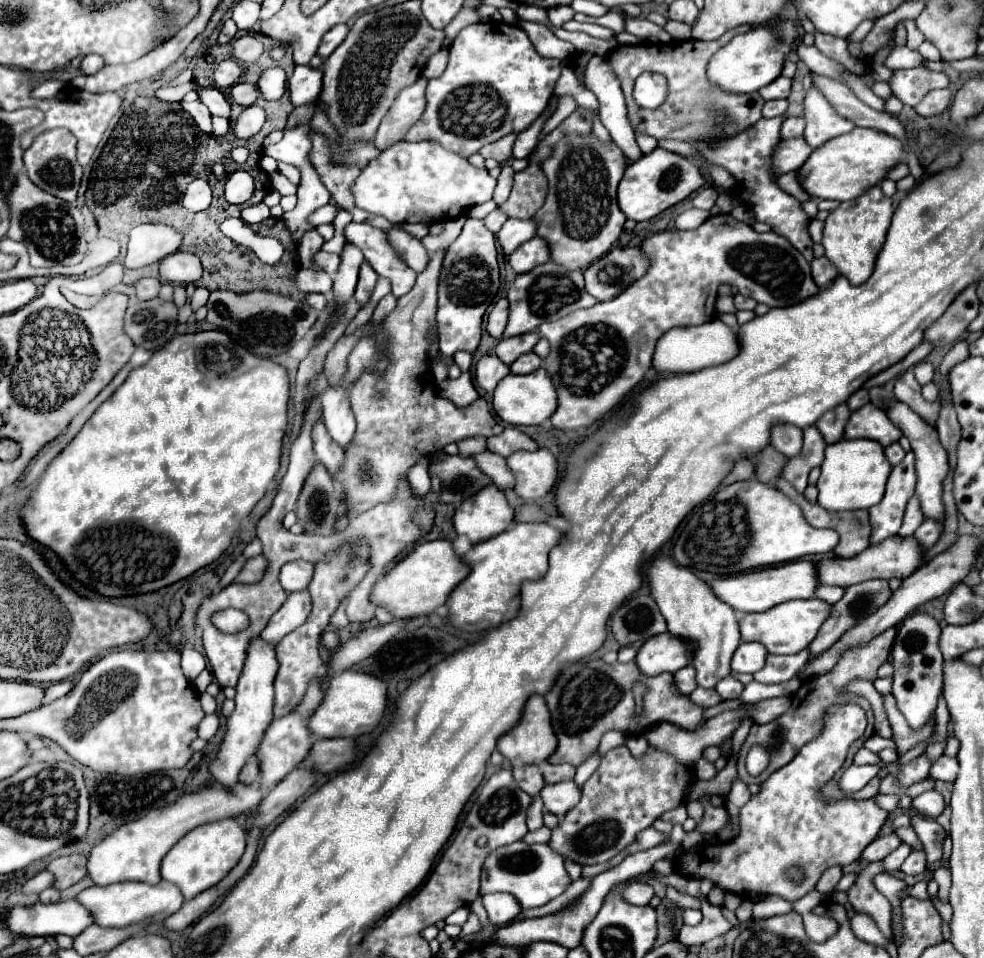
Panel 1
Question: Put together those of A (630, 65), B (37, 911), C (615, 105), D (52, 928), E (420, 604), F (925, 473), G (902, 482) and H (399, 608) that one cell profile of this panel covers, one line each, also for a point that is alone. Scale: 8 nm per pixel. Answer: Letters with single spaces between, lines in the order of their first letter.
A
B D
C
E H
F
G

